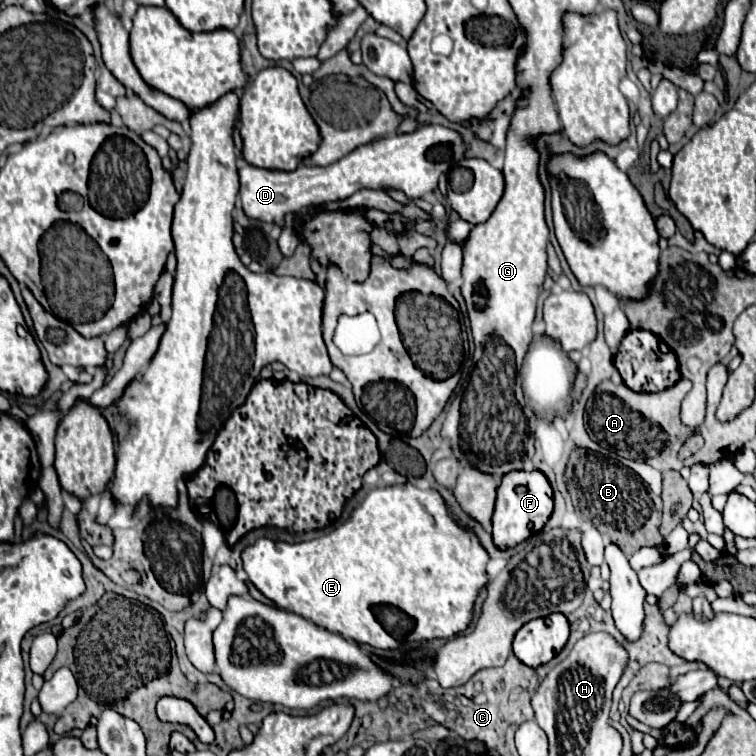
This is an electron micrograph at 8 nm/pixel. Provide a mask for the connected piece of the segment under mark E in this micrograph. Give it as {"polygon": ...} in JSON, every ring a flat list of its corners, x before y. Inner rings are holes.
{"polygon":[[396,484,396,486,384,486,384,488,372,490,364,498,360,508,354,510,354,514,350,516,348,522,340,523,337,520,327,533,320,536,320,538,316,538,316,540,302,542,302,544,286,544,286,542,272,542,272,540,260,538,254,546,248,546,242,552,242,560,244,560,244,570,246,570,248,578,250,578,250,582,266,598,276,602,278,606,286,608,288,612,300,614,302,618,314,622,316,626,326,628,330,632,336,632,336,634,340,634,344,638,352,638,352,640,356,640,360,644,370,644,374,648,384,648,384,650,396,650,404,642,426,642,426,640,434,640,434,638,452,638,452,636,464,632,468,628,468,624,472,622,476,596,488,582,488,574,486,574,488,552,480,544,480,540,474,534,474,530,460,526,452,518,450,510,448,510,448,504,440,496,440,492,436,492,436,490,420,490,414,484]]}

